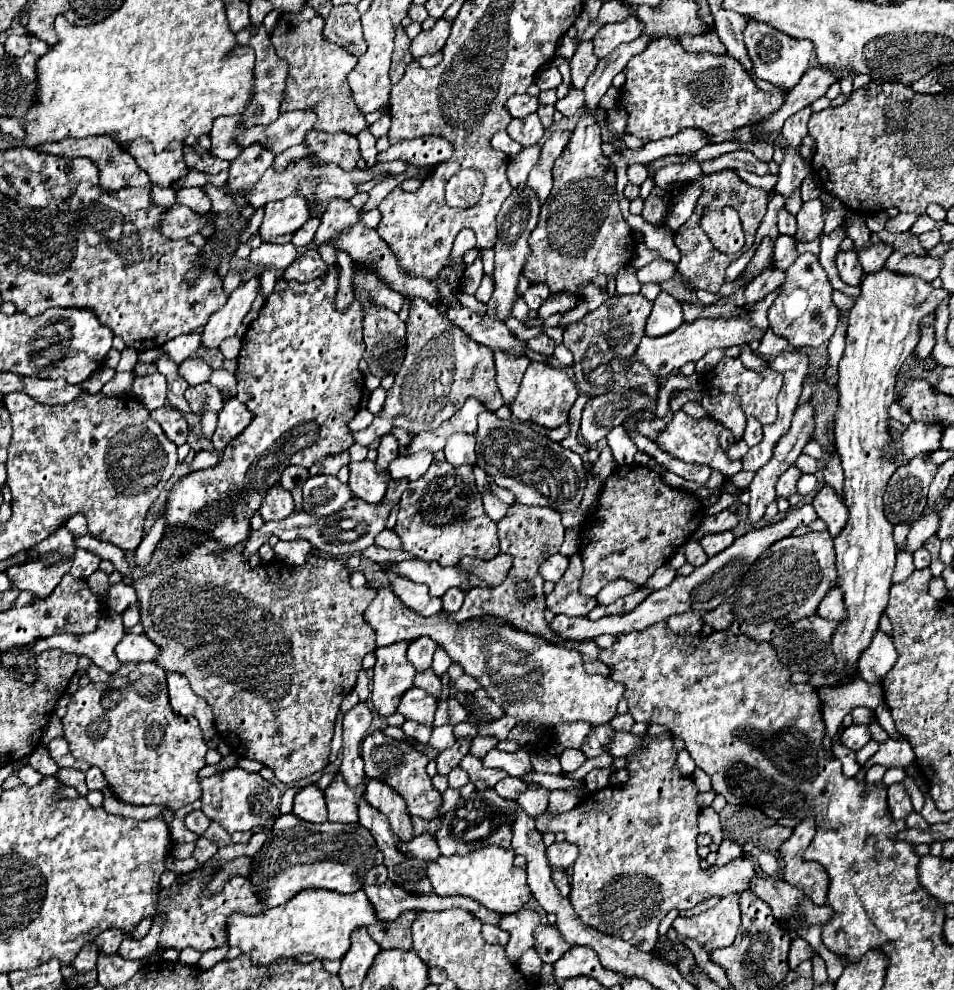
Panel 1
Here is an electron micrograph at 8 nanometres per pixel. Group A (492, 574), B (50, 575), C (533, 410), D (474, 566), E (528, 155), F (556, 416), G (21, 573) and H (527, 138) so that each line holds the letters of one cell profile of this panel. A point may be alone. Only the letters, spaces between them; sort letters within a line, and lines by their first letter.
A D
B G
C F
E
H

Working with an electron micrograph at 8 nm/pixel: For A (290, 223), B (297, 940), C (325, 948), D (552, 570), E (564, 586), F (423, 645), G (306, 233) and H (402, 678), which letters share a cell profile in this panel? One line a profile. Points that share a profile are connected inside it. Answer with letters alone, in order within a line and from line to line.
A
B C
D
E
F
G
H

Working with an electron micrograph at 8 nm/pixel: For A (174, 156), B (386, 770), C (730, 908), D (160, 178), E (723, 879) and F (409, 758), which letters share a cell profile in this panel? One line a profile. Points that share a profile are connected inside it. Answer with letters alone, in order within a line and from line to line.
A D
B F
C
E

